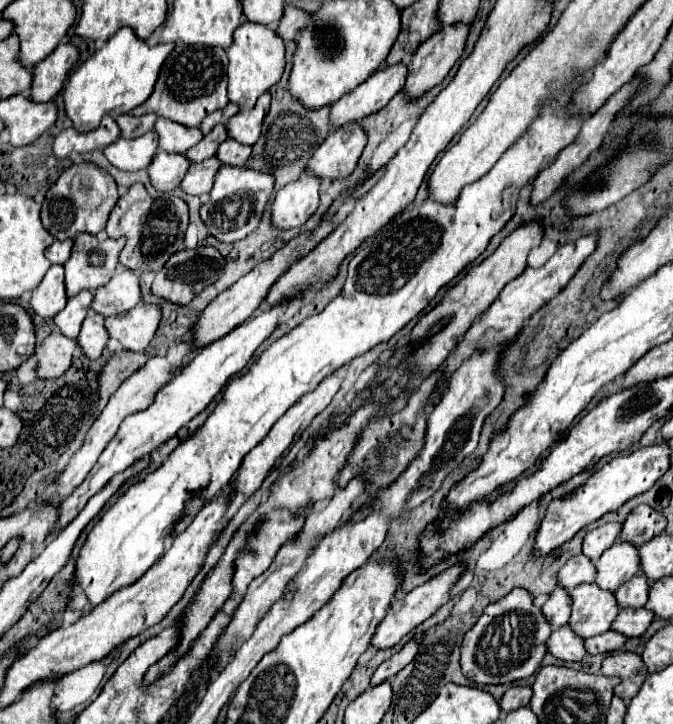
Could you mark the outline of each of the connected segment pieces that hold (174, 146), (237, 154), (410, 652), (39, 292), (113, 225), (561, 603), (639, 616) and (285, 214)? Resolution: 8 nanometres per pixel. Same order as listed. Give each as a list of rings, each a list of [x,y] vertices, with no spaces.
[[[158,117],[154,127],[158,135],[158,147],[168,153],[184,155],[202,139],[200,129],[184,129],[184,125],[176,125],[174,121],[168,121],[164,117]]]
[[[226,139],[226,141],[218,147],[216,157],[218,157],[218,161],[220,161],[222,165],[242,167],[242,165],[246,165],[246,161],[248,161],[248,153],[252,153],[252,147],[240,145],[240,143],[232,141],[232,139]]]
[[[408,641],[396,655],[392,655],[388,661],[384,661],[372,675],[370,685],[380,685],[384,681],[388,681],[392,675],[396,675],[398,671],[402,671],[418,653],[418,643],[416,641]]]
[[[52,265],[48,273],[42,277],[40,285],[32,291],[30,307],[40,317],[54,317],[66,305],[66,289],[64,289],[64,267]]]
[[[136,183],[128,189],[126,195],[122,195],[116,203],[116,207],[110,213],[106,235],[108,237],[126,237],[126,245],[120,253],[120,263],[126,269],[148,273],[148,271],[160,271],[170,255],[182,249],[184,245],[184,233],[188,227],[188,205],[182,199],[170,199],[168,211],[152,211],[154,199],[146,193],[146,189]]]
[[[554,589],[550,593],[550,599],[542,605],[542,613],[546,617],[546,621],[558,629],[562,625],[568,623],[568,591],[564,589]]]
[[[644,607],[634,609],[634,611],[632,609],[622,609],[618,613],[618,617],[614,619],[610,629],[632,639],[632,637],[640,637],[648,629],[652,619],[654,619],[652,613],[648,613]]]
[[[300,175],[296,183],[286,185],[276,193],[276,199],[272,203],[272,225],[276,229],[292,229],[300,227],[308,221],[310,215],[318,209],[320,193],[318,193],[320,181],[316,177]]]

